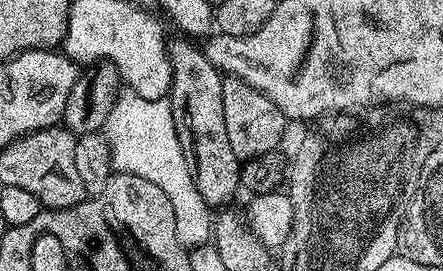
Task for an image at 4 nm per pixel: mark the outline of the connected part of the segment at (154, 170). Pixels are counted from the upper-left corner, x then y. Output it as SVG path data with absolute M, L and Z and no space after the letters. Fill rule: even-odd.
M124 90L112 105L105 134L111 150L111 166L116 172L145 177L145 181L153 181L157 189L165 189L165 197L169 197L169 205L173 205L181 245L190 249L208 242L212 238L213 211L201 193L197 193L187 154L179 144L173 125L170 102L166 98L146 99L136 91Z

